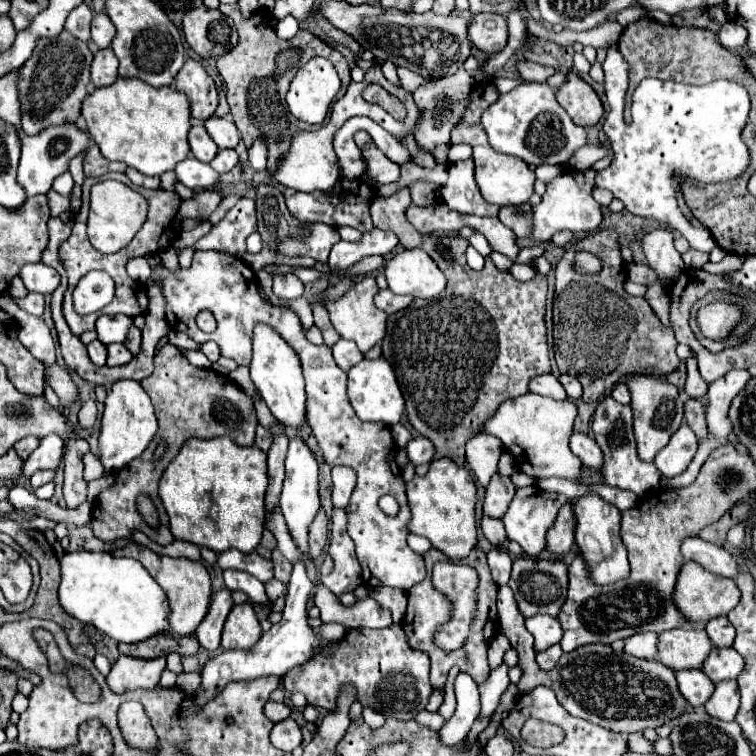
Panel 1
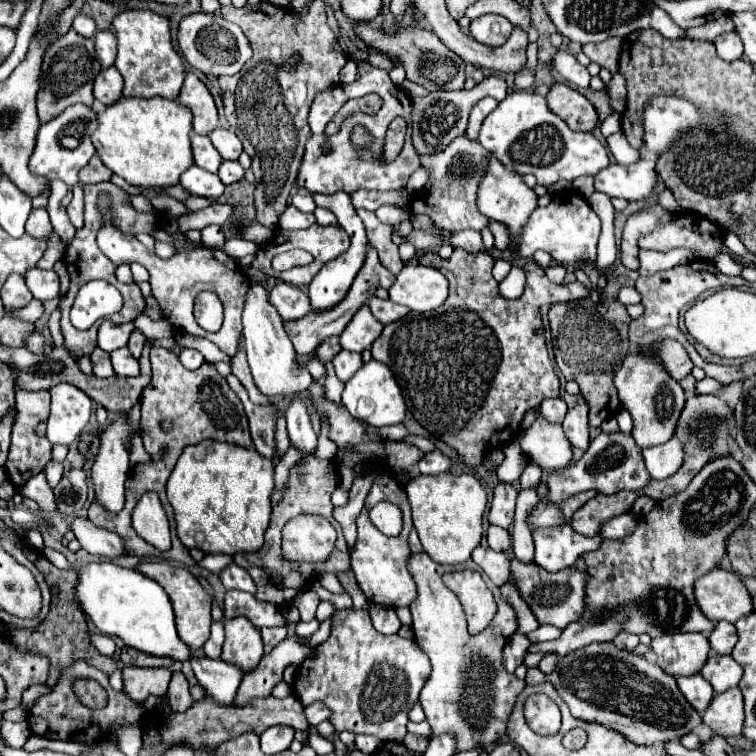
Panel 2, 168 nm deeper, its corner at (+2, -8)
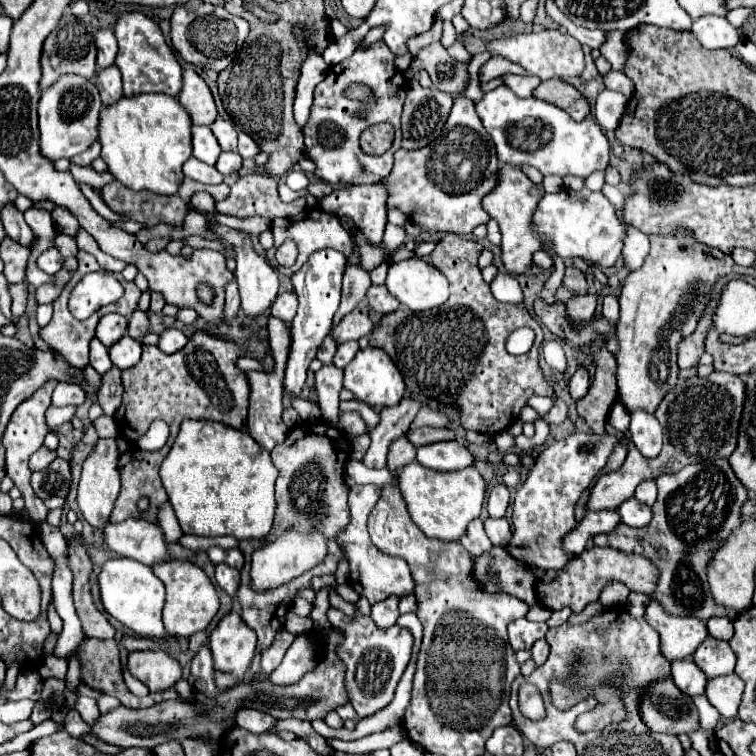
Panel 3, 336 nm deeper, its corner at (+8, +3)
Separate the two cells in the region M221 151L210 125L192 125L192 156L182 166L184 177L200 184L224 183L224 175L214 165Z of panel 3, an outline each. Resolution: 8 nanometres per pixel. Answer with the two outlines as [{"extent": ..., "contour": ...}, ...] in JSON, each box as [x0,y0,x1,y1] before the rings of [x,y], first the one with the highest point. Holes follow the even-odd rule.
[{"extent":[192,125,221,166],"contour":[[[192,125],[192,155],[205,165],[214,166],[221,154],[221,146],[210,125]]]},{"extent":[182,155,224,185],"contour":[[[192,155],[182,166],[184,177],[191,178],[195,182],[208,185],[219,185],[224,183],[224,175],[217,170],[217,167],[205,165],[205,162],[197,160]]]}]

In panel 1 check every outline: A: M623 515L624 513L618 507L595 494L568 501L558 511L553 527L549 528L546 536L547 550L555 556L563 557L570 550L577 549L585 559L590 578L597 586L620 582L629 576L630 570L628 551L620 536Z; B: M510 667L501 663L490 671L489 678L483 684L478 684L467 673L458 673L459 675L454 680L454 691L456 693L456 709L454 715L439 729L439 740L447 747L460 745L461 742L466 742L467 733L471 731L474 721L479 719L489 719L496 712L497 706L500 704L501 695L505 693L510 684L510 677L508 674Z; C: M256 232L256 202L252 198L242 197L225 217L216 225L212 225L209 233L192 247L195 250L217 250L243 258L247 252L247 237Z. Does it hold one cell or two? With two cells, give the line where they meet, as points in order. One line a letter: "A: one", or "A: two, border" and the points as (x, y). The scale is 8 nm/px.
A: two, border (571, 501), (573, 518), (576, 521), (574, 529), (575, 548)
B: two, border (478, 684), (480, 705), (478, 717)
C: one

